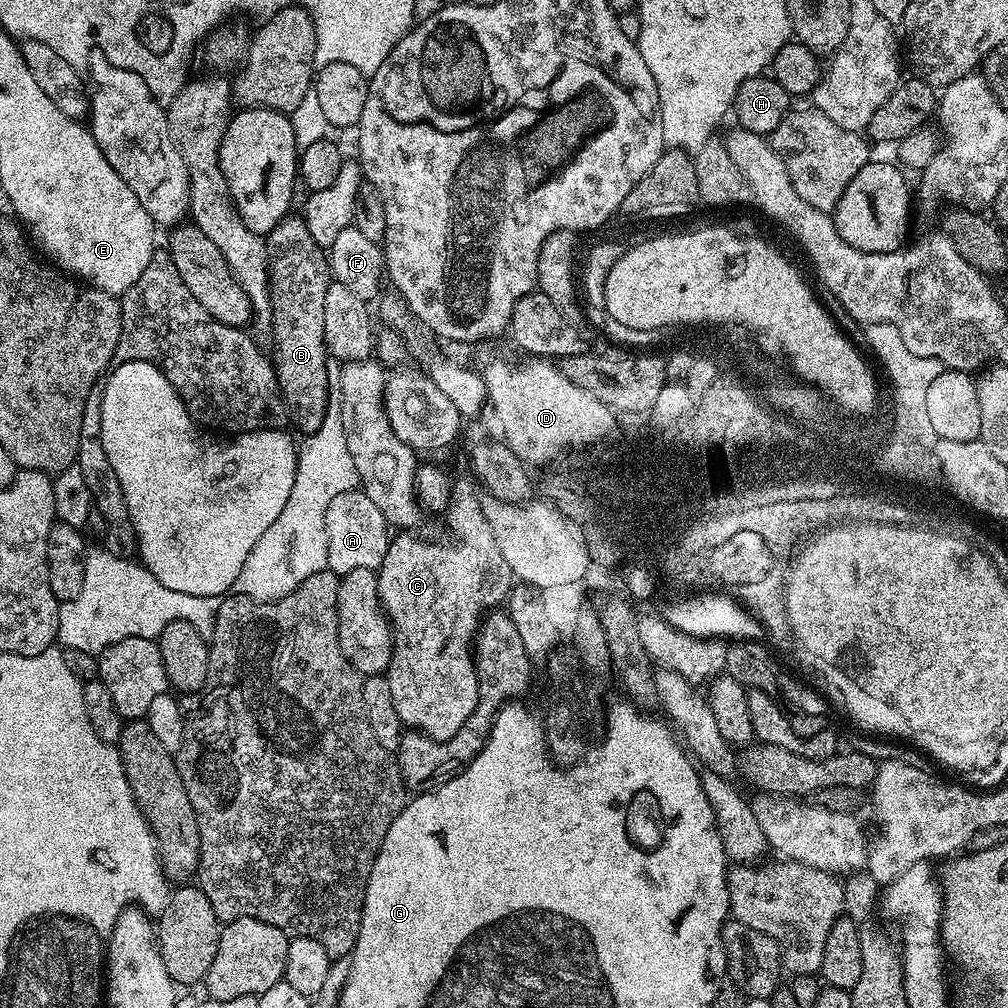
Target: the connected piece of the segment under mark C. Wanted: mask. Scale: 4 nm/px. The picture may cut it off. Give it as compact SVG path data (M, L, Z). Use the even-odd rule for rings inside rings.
M471 479L469 480L458 482L456 480L451 485L451 500L446 511L448 540L423 540L422 537L416 536L420 534L413 534L408 530L401 531L389 539L386 558L382 558L376 572L380 605L384 607L384 613L388 616L388 621L392 623L392 661L386 675L390 682L390 695L394 698L394 710L398 710L398 718L405 729L415 730L435 740L454 738L454 734L458 734L458 730L462 730L466 718L470 718L470 714L474 714L474 710L478 706L478 682L480 681L476 673L474 659L476 629L480 627L480 621L485 614L499 609L507 601L514 587L514 577L510 566L506 566L506 558L502 558L502 550L498 550L498 541L494 538L494 530L490 530L490 522L486 522L481 497L479 495L476 497L477 485Z

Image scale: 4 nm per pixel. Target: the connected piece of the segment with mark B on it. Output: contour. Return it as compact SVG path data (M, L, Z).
M289 214L285 216L278 226L268 233L265 239L265 248L268 252L269 279L272 295L272 340L274 342L274 354L272 361L276 370L280 393L287 406L289 423L301 431L303 435L313 433L322 426L328 401L331 399L330 387L332 381L328 376L328 361L330 354L325 346L325 327L323 315L325 314L326 290L332 283L329 264L325 253L318 248L314 238L307 230L301 215Z

